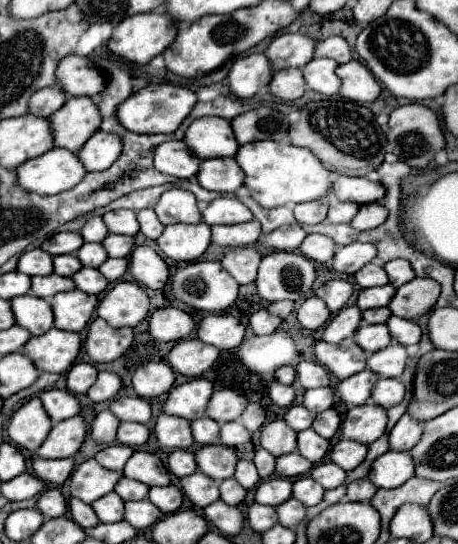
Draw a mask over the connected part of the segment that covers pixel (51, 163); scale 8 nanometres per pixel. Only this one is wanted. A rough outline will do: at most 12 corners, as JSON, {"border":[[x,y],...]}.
{"border":[[67,148],[17,168],[19,184],[43,196],[77,186],[87,170]]}

